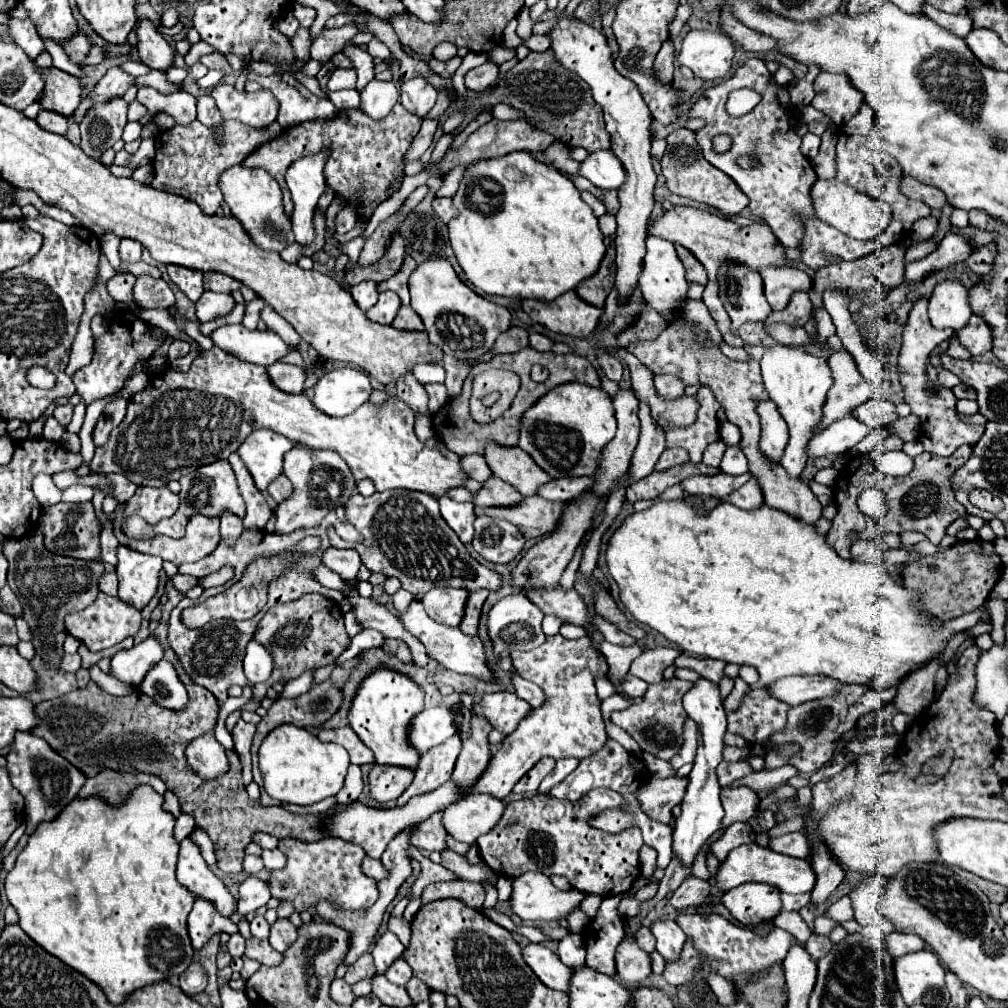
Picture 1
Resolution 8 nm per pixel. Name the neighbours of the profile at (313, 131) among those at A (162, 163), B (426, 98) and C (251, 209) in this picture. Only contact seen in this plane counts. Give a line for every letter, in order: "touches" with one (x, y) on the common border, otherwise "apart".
A: touches (261, 145)
B: touches (409, 112)
C: touches (275, 180)

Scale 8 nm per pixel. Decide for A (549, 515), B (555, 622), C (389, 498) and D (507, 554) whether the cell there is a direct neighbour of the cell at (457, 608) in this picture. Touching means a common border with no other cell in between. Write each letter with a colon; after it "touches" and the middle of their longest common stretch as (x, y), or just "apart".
A: apart
B: apart
C: touches (444, 586)
D: apart

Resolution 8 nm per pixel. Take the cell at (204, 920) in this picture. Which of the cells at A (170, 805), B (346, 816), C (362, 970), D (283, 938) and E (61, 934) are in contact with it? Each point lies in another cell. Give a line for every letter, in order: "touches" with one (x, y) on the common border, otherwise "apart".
A: apart
B: apart
C: apart
D: apart
E: touches (186, 926)

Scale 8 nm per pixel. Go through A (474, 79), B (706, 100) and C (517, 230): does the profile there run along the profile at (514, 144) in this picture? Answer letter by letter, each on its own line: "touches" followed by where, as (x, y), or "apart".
A: apart
B: apart
C: touches (503, 155)

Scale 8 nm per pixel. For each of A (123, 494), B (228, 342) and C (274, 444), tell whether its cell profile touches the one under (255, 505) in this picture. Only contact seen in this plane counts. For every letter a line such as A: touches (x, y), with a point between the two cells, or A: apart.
A: apart
B: apart
C: touches (250, 473)

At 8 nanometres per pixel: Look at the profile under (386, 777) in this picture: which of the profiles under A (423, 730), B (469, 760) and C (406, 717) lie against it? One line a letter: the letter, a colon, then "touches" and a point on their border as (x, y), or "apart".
A: apart
B: apart
C: touches (396, 766)

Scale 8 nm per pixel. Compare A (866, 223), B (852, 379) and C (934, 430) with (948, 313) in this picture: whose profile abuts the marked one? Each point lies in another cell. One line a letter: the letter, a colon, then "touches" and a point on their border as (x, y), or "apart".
A: apart
B: apart
C: touches (931, 321)

